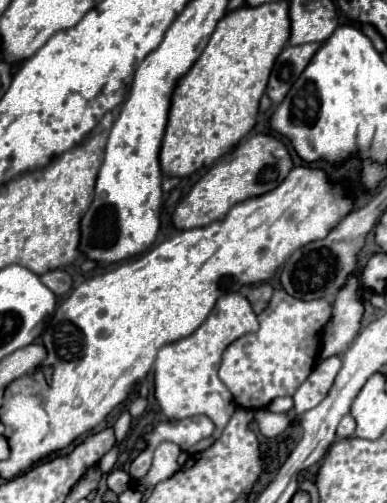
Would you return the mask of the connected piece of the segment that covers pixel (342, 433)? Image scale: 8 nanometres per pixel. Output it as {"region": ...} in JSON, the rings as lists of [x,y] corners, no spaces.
{"region":[[[345,415],[337,427],[337,439],[345,439],[345,437],[353,437],[355,433],[355,419],[351,415]]]}

